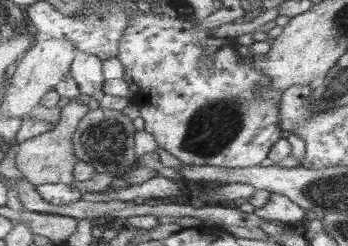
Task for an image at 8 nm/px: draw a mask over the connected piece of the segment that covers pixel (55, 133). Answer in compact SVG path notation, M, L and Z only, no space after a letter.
M81 101L68 102L62 108L61 118L55 128L45 135L37 136L19 144L19 151L16 154L16 168L28 182L35 186L41 184L73 185L73 182L76 182L75 176L73 176L73 168L75 168L78 158L74 154L74 143L72 141L83 117L92 106L93 104L82 104Z

